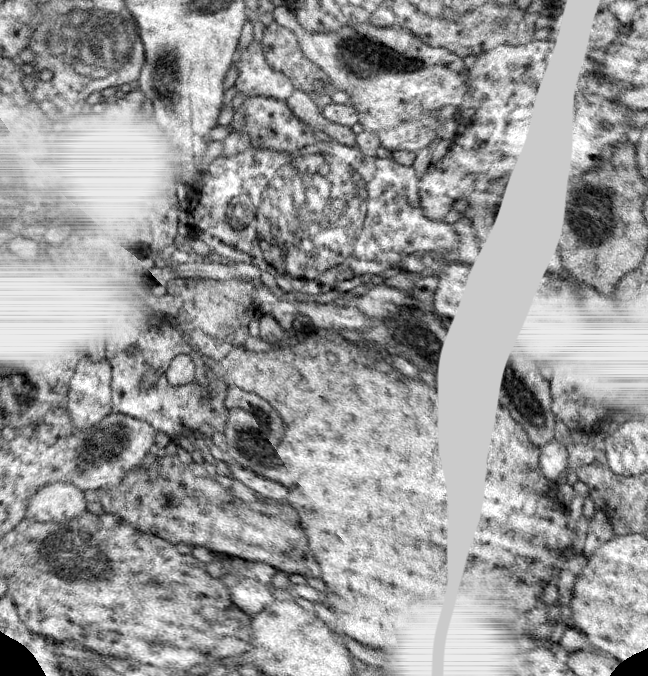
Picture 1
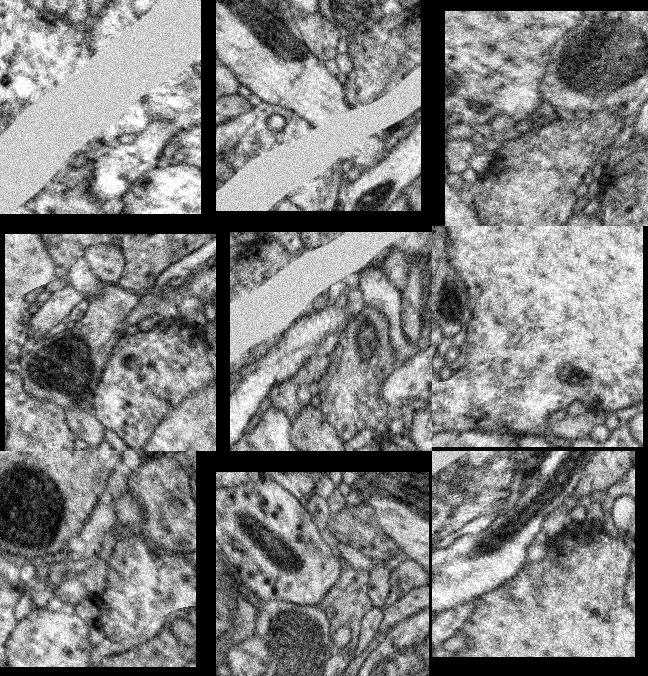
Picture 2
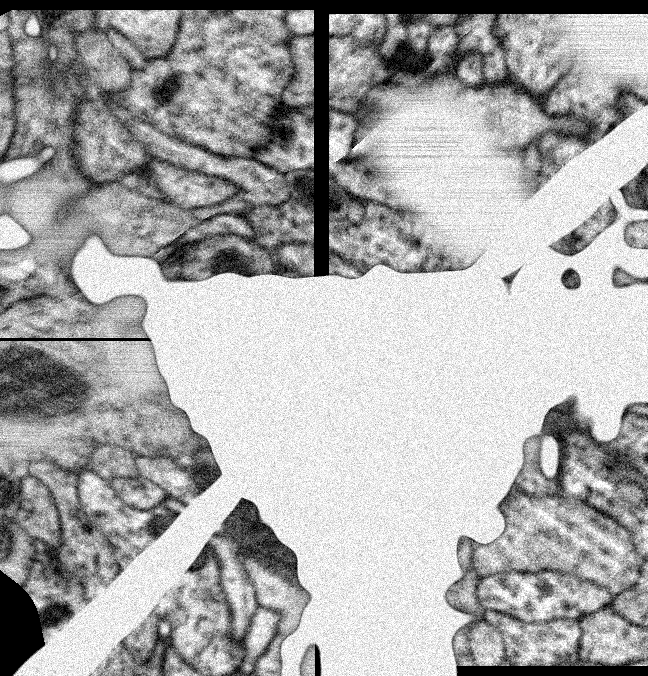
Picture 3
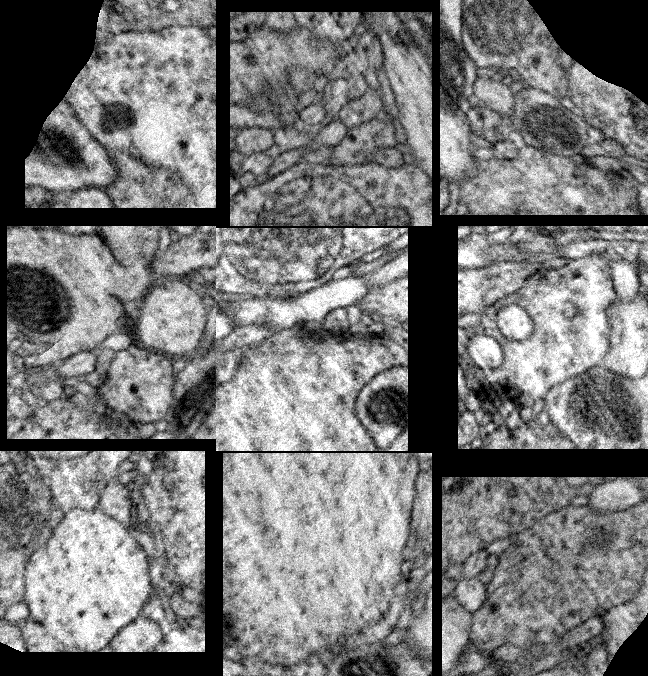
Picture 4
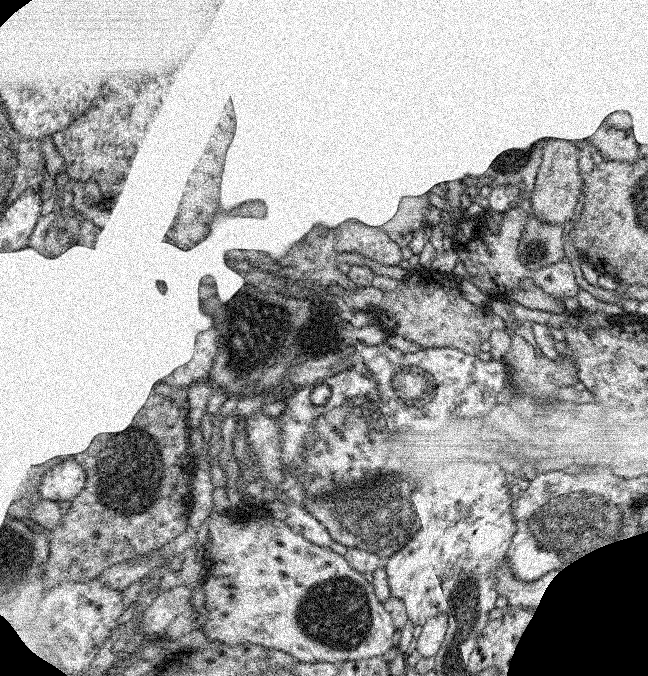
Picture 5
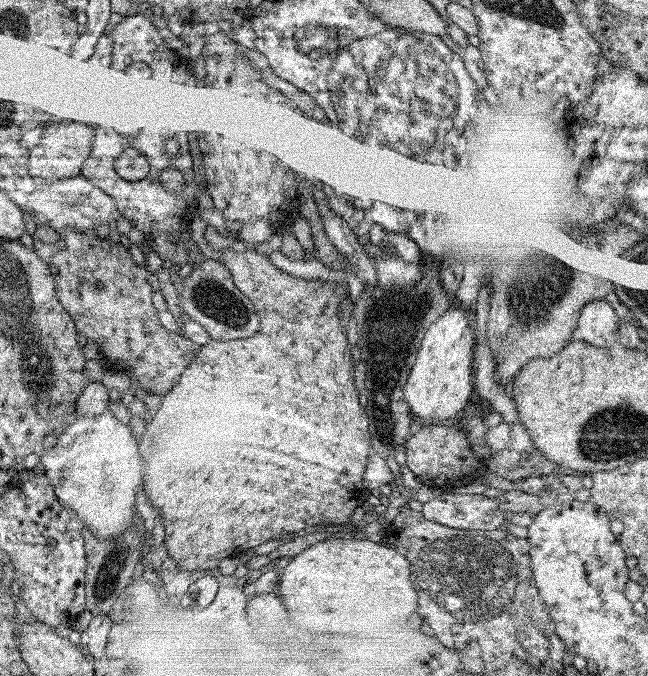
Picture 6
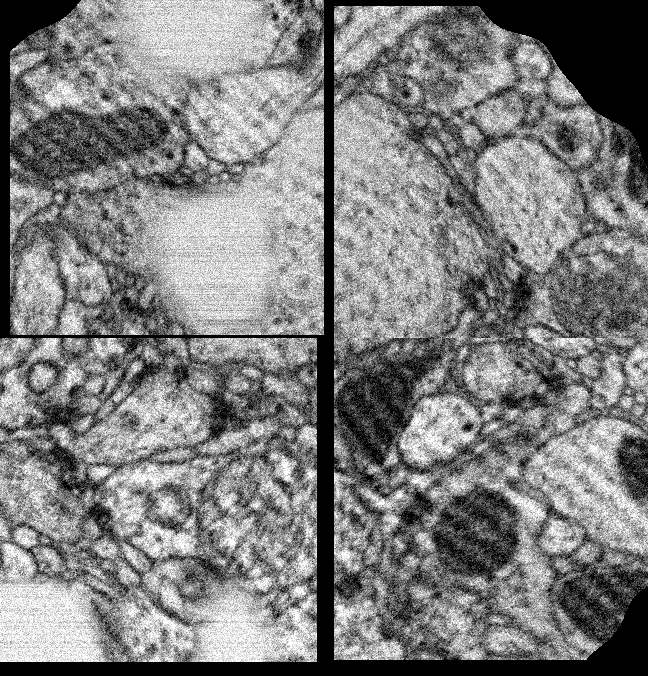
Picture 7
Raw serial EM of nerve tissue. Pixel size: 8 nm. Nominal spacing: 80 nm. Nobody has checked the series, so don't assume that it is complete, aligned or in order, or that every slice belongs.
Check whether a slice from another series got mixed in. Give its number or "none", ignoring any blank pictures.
3

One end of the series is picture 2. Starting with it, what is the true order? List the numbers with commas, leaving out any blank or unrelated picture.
2, 4, 1, 6, 7, 5

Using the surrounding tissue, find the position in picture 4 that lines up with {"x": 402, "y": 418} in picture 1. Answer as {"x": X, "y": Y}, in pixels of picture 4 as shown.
{"x": 253, "y": 422}

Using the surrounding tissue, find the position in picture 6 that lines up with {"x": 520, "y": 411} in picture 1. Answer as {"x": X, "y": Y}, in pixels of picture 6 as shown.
{"x": 377, "y": 429}

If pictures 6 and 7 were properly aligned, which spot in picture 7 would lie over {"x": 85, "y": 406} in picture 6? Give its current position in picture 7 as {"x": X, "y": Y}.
{"x": 193, "y": 149}

